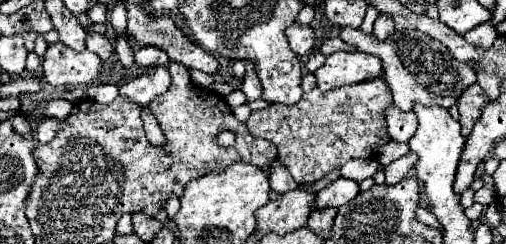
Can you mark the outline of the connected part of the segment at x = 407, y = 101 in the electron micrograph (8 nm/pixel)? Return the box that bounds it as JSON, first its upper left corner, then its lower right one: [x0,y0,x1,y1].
[338,29,476,111]

